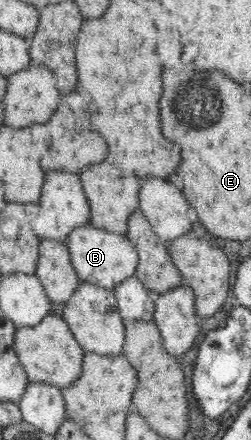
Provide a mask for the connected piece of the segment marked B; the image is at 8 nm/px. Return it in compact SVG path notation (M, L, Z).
M91 224L80 225L71 230L65 244L73 268L81 281L113 290L125 278L135 275L138 254L126 235L95 228Z

